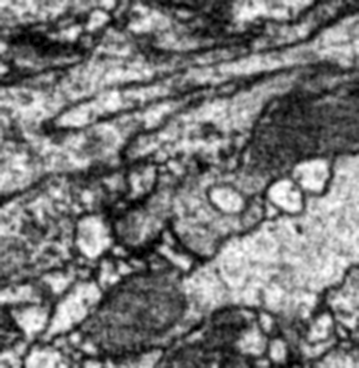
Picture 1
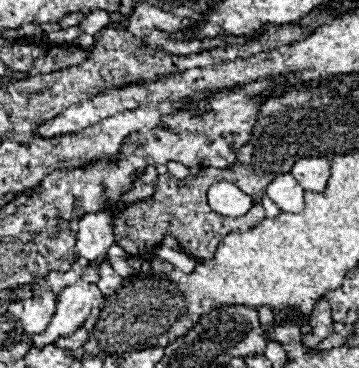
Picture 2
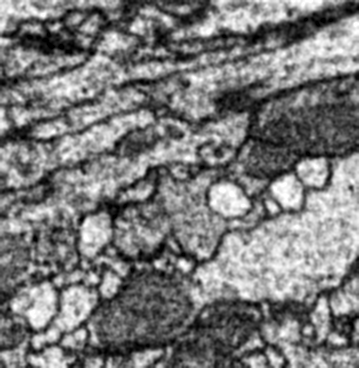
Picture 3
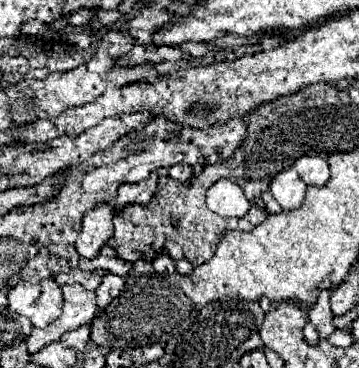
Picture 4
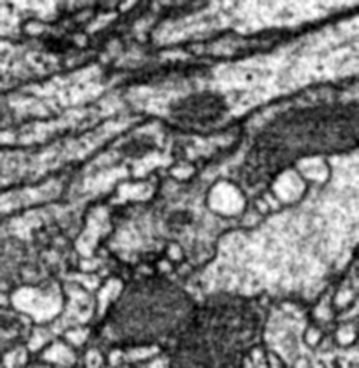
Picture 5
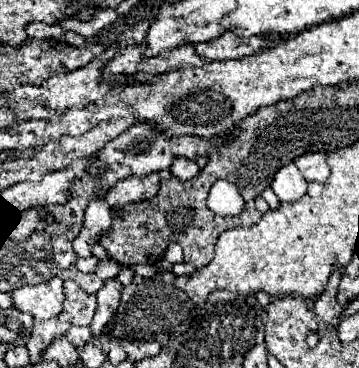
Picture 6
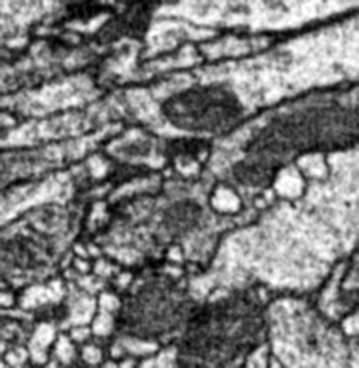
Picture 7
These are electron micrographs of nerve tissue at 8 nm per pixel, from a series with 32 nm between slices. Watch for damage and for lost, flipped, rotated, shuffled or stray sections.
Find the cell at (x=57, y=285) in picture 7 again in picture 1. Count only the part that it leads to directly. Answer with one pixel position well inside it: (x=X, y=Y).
(x=32, y=320)

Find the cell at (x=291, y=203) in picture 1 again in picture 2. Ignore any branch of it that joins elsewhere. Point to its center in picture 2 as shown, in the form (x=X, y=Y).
(x=285, y=192)

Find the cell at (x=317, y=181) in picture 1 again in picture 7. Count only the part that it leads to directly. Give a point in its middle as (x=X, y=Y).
(x=313, y=164)

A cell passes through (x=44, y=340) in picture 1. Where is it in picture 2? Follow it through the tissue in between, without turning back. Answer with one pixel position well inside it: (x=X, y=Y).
(x=76, y=302)

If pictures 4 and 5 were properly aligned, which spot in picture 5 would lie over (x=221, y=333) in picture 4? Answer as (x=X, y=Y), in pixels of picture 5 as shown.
(x=221, y=333)

